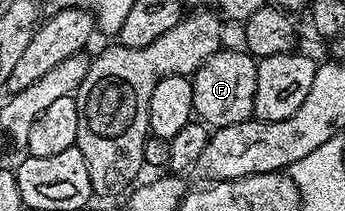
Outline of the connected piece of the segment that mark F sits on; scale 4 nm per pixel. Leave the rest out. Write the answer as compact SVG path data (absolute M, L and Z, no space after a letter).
M223 48L204 62L192 81L192 110L195 118L209 128L238 125L253 118L254 85L258 85L257 60L247 50Z

